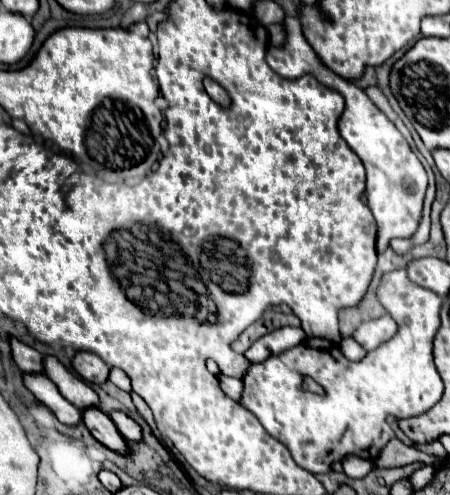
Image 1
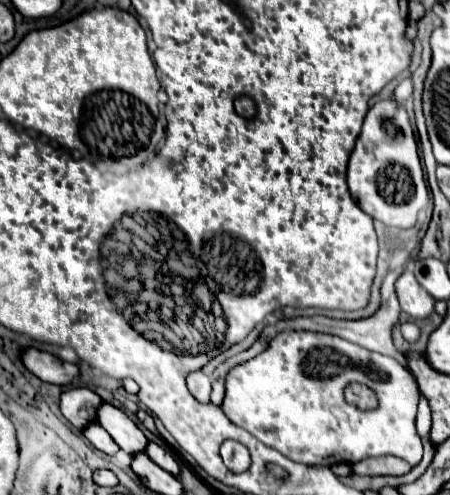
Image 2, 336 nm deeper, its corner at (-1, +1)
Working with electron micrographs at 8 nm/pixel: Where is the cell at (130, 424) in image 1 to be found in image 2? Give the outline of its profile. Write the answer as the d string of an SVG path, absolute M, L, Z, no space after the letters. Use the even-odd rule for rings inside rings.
M149 443L149 447L147 447L145 453L149 455L149 459L151 459L153 463L157 463L159 467L163 467L163 469L169 471L171 475L179 477L179 465L177 465L177 461L175 461L175 459L171 457L171 453L167 453L163 447L159 447L157 443Z

